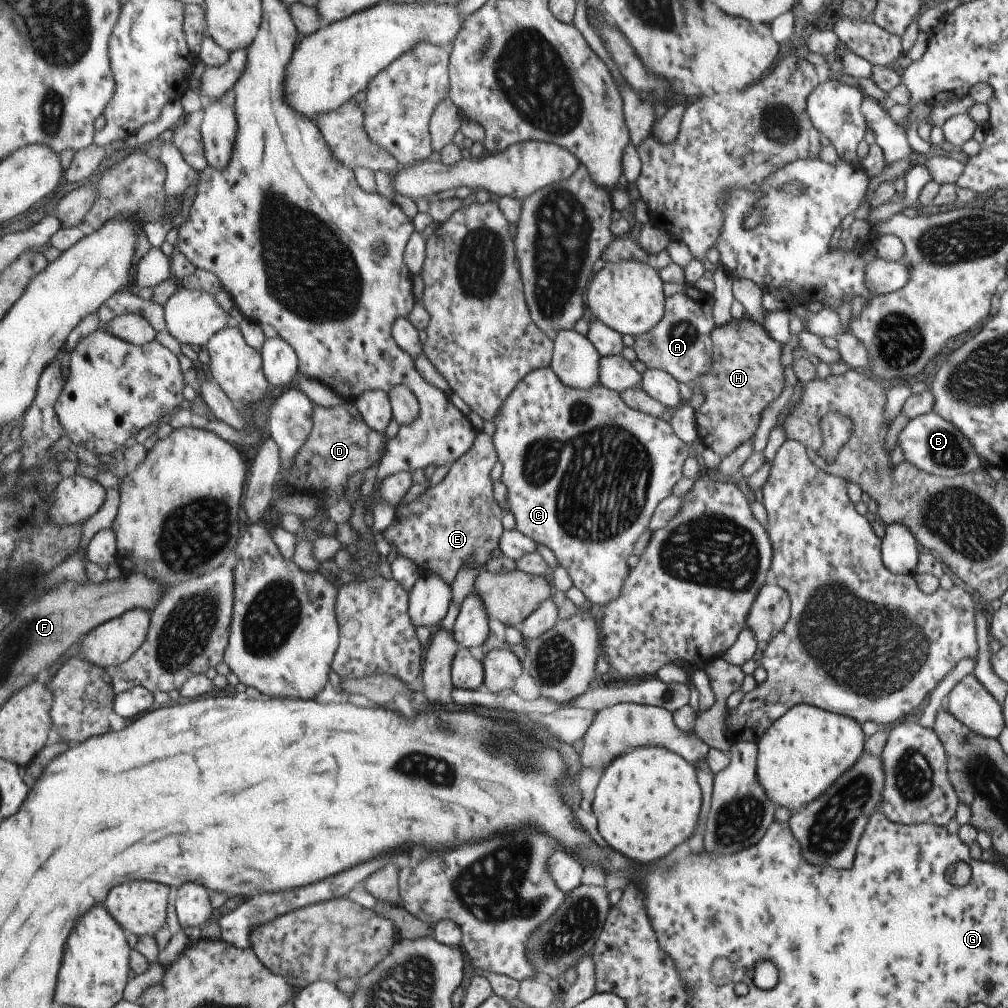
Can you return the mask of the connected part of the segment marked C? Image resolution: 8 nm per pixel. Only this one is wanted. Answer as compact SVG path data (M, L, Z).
M550 366L539 367L531 371L518 384L510 397L506 398L498 415L494 418L494 426L494 443L503 466L501 480L508 488L510 510L516 521L515 528L535 542L547 546L556 557L557 564L564 568L569 575L572 586L578 588L591 604L606 605L610 600L619 596L622 591L623 581L630 570L625 560L633 552L633 544L643 530L648 528L652 512L659 501L670 494L675 482L682 477L681 466L683 466L685 458L691 455L689 446L673 434L668 422L625 406L618 392L609 390L599 383L595 383L594 386L585 390L571 388L558 379Z

